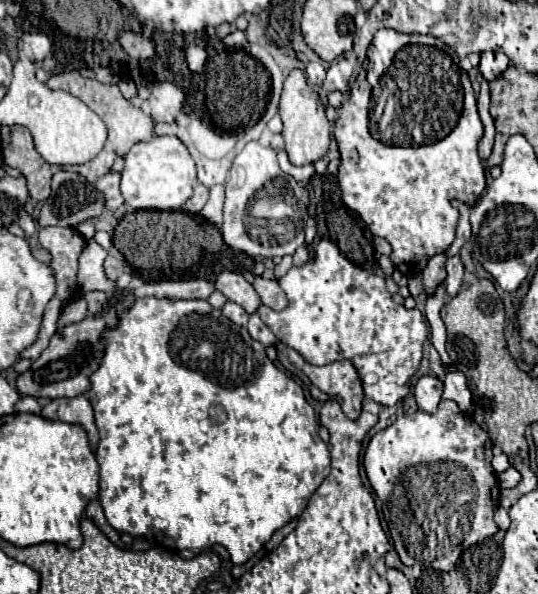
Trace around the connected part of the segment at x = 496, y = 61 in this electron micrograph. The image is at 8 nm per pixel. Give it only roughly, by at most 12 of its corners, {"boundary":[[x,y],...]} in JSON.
{"boundary":[[501,51],[481,53],[479,71],[487,81],[499,77],[509,59]]}

